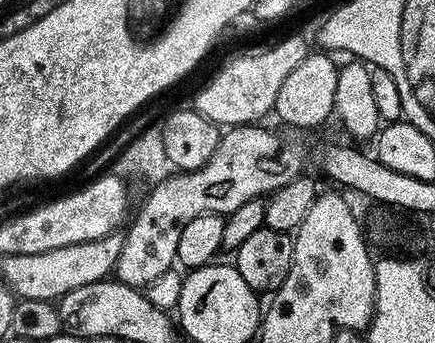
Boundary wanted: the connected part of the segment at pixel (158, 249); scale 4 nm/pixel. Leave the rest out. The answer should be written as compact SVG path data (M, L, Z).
M246 125L244 127L229 127L222 137L208 162L195 171L178 172L170 175L167 180L154 184L150 193L142 203L139 211L132 216L129 231L124 234L122 251L114 268L115 277L121 283L138 289L145 289L161 275L172 270L177 261L177 244L181 232L195 217L206 213L227 216L235 212L241 205L252 199L269 197L281 186L300 176L306 169L305 155L297 143L276 135L273 131L261 127L265 125Z

